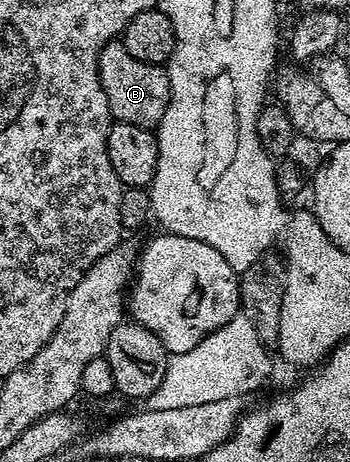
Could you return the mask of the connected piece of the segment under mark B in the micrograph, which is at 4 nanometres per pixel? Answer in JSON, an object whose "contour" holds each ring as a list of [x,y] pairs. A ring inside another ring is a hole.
{"contour":[[[121,39],[112,40],[100,50],[98,59],[100,82],[108,98],[111,117],[117,122],[128,122],[151,130],[157,129],[164,118],[164,110],[170,101],[170,74],[163,65],[140,62],[132,58]]]}

